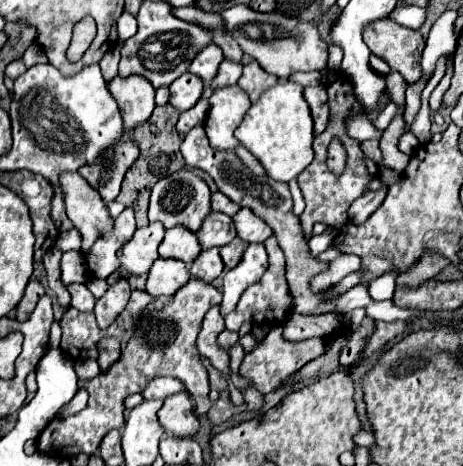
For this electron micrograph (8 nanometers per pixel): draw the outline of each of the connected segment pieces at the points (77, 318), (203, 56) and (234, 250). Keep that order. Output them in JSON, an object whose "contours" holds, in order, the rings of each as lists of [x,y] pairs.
{"contours":[[[[68,308],[60,320],[62,342],[60,348],[74,360],[94,358],[98,356],[96,344],[104,336],[104,330],[98,328],[94,312],[80,312],[76,308]]],[[[208,44],[206,48],[202,48],[196,58],[192,60],[188,72],[196,74],[198,78],[204,80],[204,84],[208,84],[216,72],[218,72],[218,66],[220,66],[220,60],[224,60],[222,56],[222,50],[216,46],[216,44]]],[[[236,238],[236,240],[232,240],[230,244],[226,244],[226,246],[222,246],[220,248],[220,258],[222,258],[222,262],[224,262],[224,266],[230,270],[230,268],[234,268],[238,262],[240,262],[240,256],[244,254],[244,248],[246,248],[248,244],[244,242],[244,240],[240,240],[240,238]]]]}

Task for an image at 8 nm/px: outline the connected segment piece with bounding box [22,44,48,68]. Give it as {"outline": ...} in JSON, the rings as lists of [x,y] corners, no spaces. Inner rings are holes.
{"outline":[[[34,44],[24,52],[22,60],[26,62],[26,66],[28,66],[28,68],[30,68],[30,66],[34,66],[34,64],[46,64],[46,62],[48,62],[46,54],[44,54],[38,46],[34,46]]]}

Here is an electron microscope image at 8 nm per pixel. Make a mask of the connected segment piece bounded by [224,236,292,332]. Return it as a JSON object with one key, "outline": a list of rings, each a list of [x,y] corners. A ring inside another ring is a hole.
{"outline":[[[270,236],[264,240],[266,252],[268,252],[268,268],[264,272],[264,276],[248,286],[236,306],[234,312],[230,312],[224,318],[225,327],[230,331],[238,332],[242,326],[242,322],[256,322],[256,324],[268,324],[268,326],[280,326],[286,320],[286,314],[290,314],[292,308],[292,296],[288,292],[288,282],[286,282],[286,260],[284,254],[280,252],[280,246],[276,242],[276,236]]]}

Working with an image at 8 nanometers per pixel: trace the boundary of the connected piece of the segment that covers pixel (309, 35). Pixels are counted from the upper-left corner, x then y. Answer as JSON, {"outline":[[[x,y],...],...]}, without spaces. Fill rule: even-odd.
{"outline":[[[236,6],[230,8],[230,12],[222,12],[222,18],[226,20],[226,28],[234,36],[234,40],[240,44],[240,48],[250,54],[260,66],[268,72],[278,76],[280,80],[286,80],[294,72],[310,72],[310,70],[324,70],[328,62],[328,44],[320,38],[320,32],[316,28],[316,22],[298,20],[294,16],[284,16],[280,12],[254,12],[248,6]],[[248,22],[260,22],[260,38],[250,36]]]}

